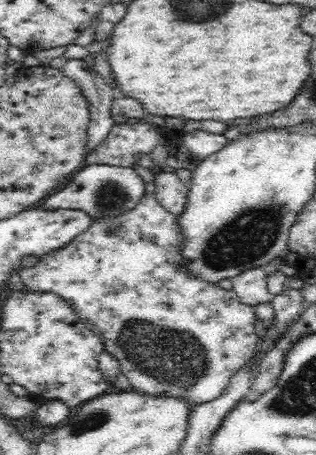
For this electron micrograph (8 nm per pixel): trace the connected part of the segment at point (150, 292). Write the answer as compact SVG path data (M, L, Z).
M151 190L141 198L138 206L134 207L132 211L126 211L126 213L122 213L118 217L94 219L90 227L72 239L68 245L40 256L39 262L35 266L23 267L18 273L28 291L52 292L58 294L70 304L72 310L78 314L78 318L102 340L104 350L119 361L121 373L130 380L130 388L134 387L139 393L152 396L182 398L182 400L186 400L192 405L206 403L220 397L225 392L230 377L238 370L241 370L257 353L259 339L254 331L256 329L254 321L257 320L255 309L251 305L242 303L233 289L225 290L217 283L206 282L196 278L194 274L188 274L188 270L182 266L182 254L180 254L182 243L184 243L184 234L180 232L180 226L178 226L177 219L179 217L169 213L158 202Z

